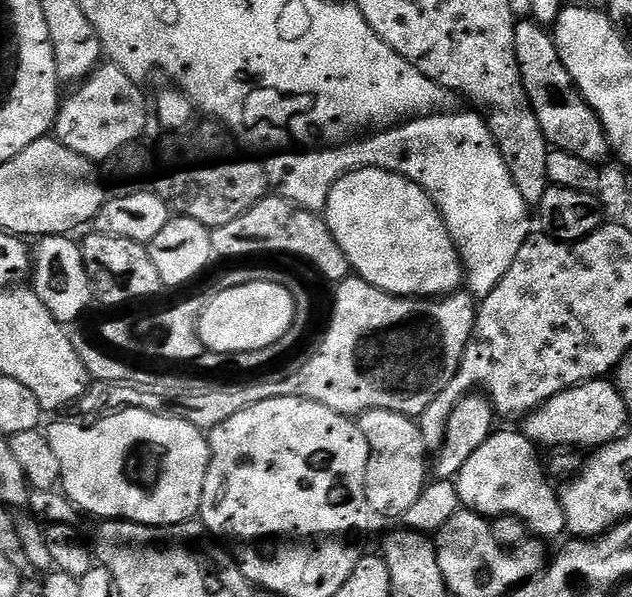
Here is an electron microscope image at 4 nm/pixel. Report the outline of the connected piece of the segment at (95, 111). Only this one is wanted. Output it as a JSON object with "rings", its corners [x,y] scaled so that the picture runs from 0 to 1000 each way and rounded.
{"rings":[[[163,104],[122,142],[123,147],[111,162],[97,169],[92,194],[85,201],[84,226],[108,251],[120,251],[133,265],[150,271],[172,271],[193,248],[217,243],[218,235],[231,221],[231,199],[239,199],[241,188],[231,183],[231,161],[223,154],[220,136],[203,131],[196,117],[190,117],[182,107]]]}

